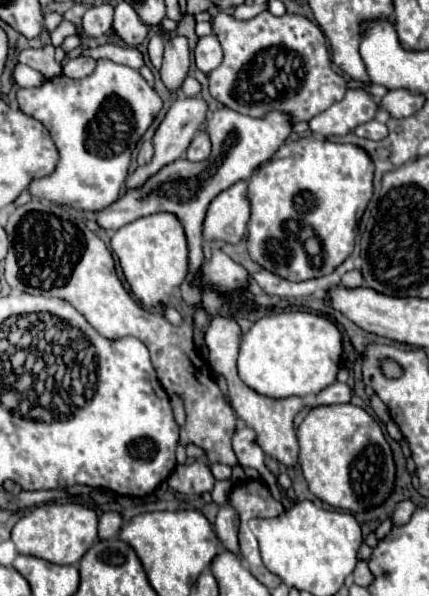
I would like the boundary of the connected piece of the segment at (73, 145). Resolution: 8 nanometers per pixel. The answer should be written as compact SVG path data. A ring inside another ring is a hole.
M101 58L97 62L97 68L91 76L87 78L67 78L67 76L57 76L51 80L45 80L37 88L19 88L17 90L17 102L19 108L37 118L51 134L57 150L59 150L59 164L55 172L47 178L33 180L29 184L31 196L35 196L41 202L51 202L57 206L67 206L73 210L83 210L83 212L99 212L111 206L119 198L121 186L127 178L129 162L131 162L131 142L135 138L135 144L141 140L145 130L151 126L153 118L161 110L161 98L157 92L145 82L145 78L139 74L139 70L133 70L129 66L115 64L111 60Z

